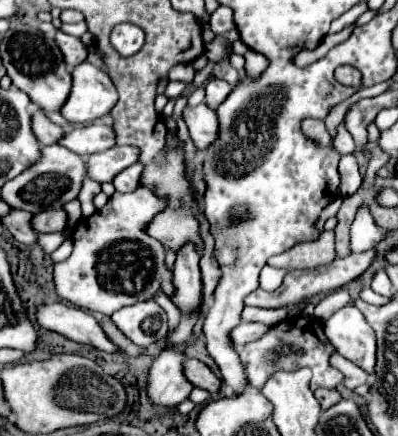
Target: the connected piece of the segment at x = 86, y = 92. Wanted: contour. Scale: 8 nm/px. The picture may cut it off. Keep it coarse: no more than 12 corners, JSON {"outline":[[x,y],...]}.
{"outline":[[99,67],[73,69],[59,111],[69,123],[91,123],[117,103],[115,85]]}

